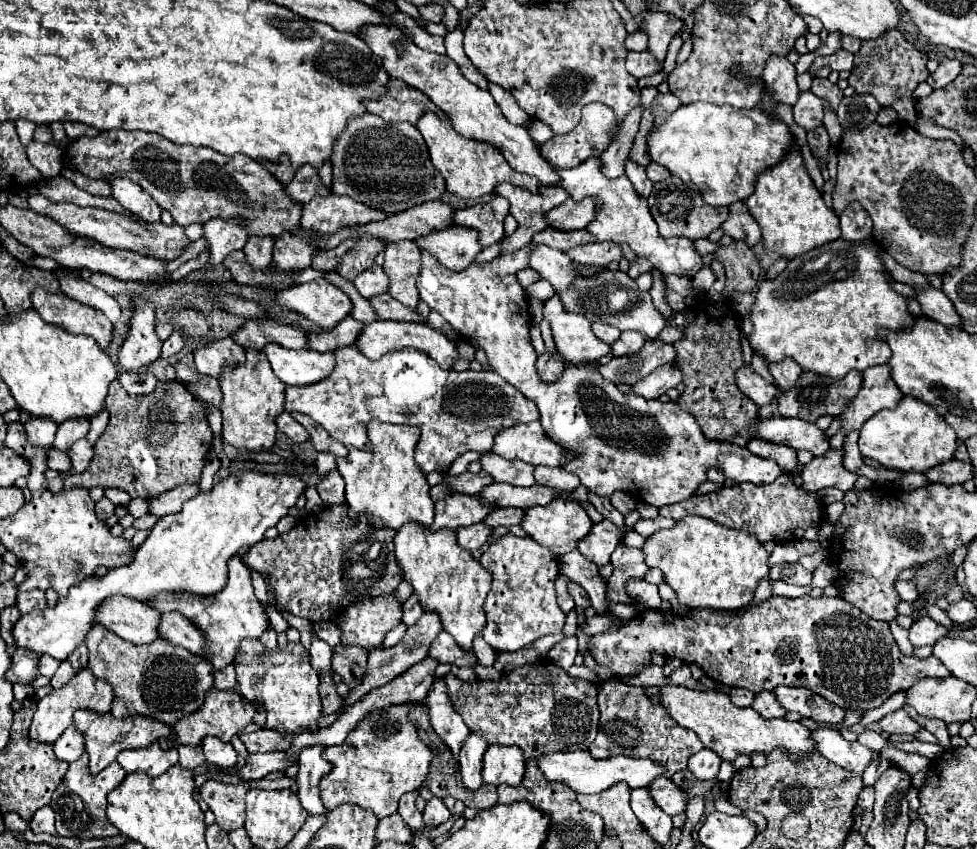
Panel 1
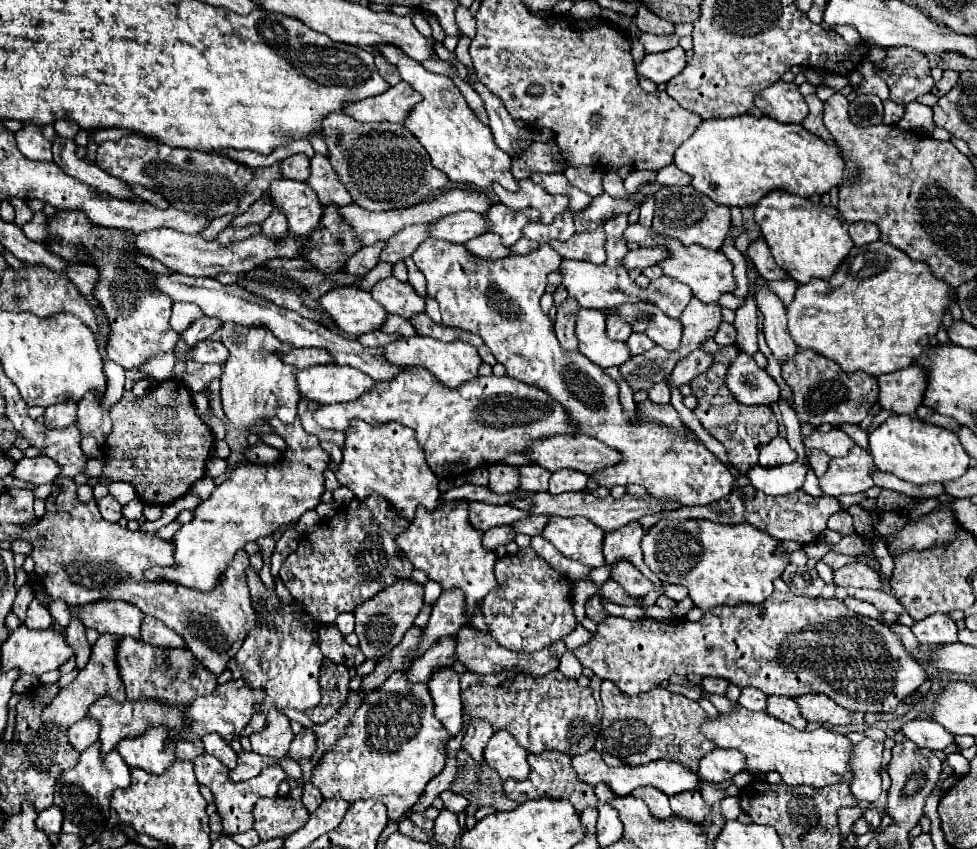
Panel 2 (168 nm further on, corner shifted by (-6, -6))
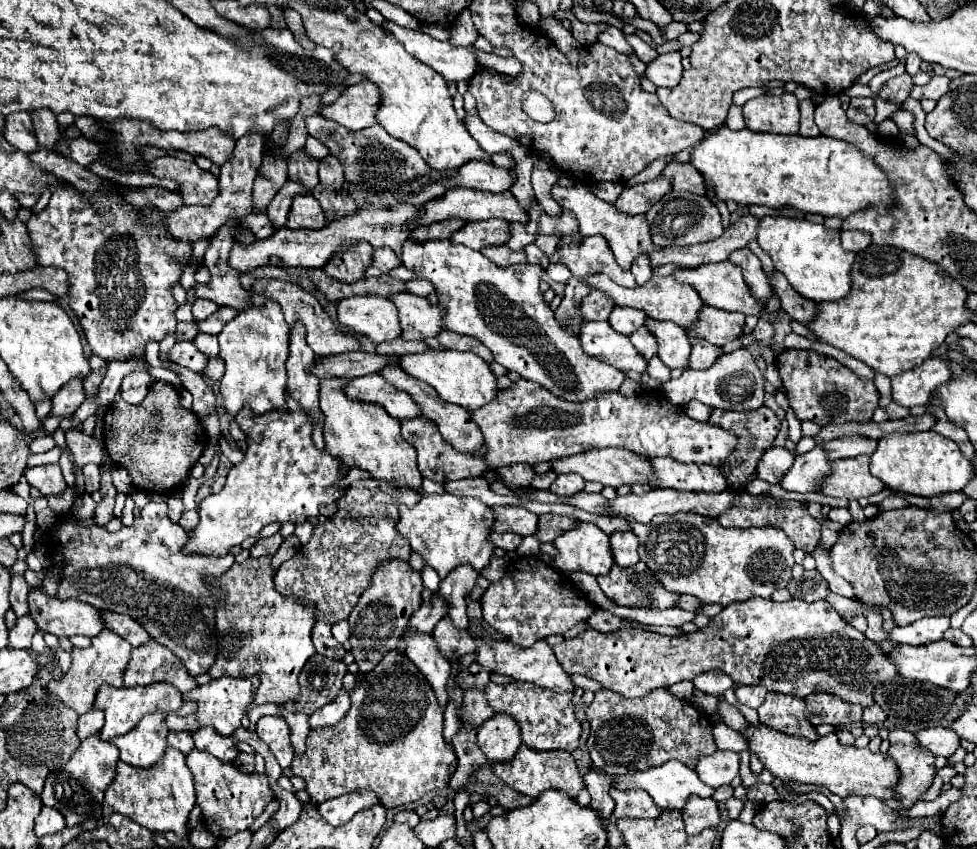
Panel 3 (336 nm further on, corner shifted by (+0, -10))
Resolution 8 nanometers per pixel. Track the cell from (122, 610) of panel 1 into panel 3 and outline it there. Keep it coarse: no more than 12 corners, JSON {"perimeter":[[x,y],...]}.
{"perimeter":[[28,593],[38,629],[56,637],[94,637],[98,609],[74,599]]}

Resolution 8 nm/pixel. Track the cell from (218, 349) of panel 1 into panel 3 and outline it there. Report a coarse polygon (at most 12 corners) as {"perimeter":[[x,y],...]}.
{"perimeter":[[178,341],[166,353],[172,363],[204,371],[208,357],[194,341]]}

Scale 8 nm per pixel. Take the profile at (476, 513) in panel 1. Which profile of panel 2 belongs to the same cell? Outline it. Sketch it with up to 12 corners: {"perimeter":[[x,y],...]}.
{"perimeter":[[468,501],[474,529],[488,531],[526,517],[512,505]]}

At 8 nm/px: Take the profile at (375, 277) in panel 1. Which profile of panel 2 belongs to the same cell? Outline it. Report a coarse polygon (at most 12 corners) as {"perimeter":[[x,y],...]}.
{"perimeter":[[396,277],[378,281],[372,291],[388,313],[410,319],[424,311],[422,297]]}

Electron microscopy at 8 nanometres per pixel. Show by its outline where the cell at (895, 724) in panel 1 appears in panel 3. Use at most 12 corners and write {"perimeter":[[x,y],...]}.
{"perimeter":[[946,727],[924,729],[916,737],[924,749],[950,757],[960,737]]}

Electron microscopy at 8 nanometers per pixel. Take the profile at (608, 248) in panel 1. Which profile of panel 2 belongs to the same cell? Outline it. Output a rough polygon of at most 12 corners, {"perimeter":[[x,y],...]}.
{"perimeter":[[660,247],[628,251],[620,263],[630,269],[656,265],[668,253]]}

